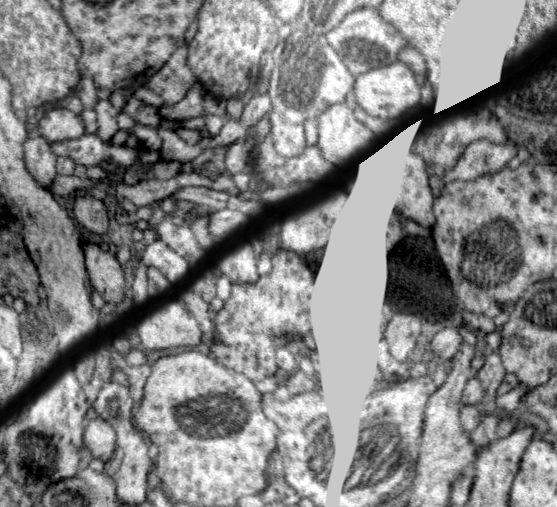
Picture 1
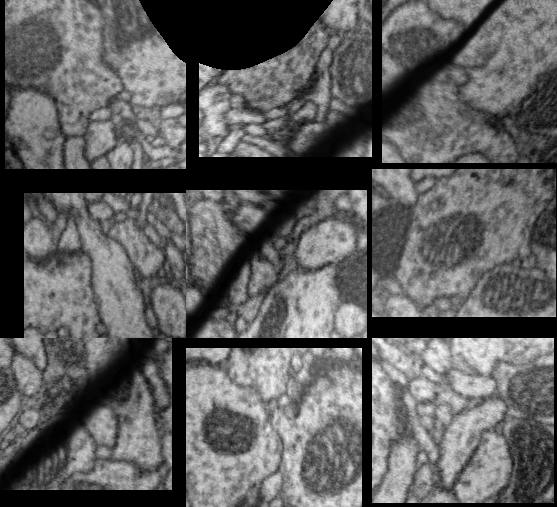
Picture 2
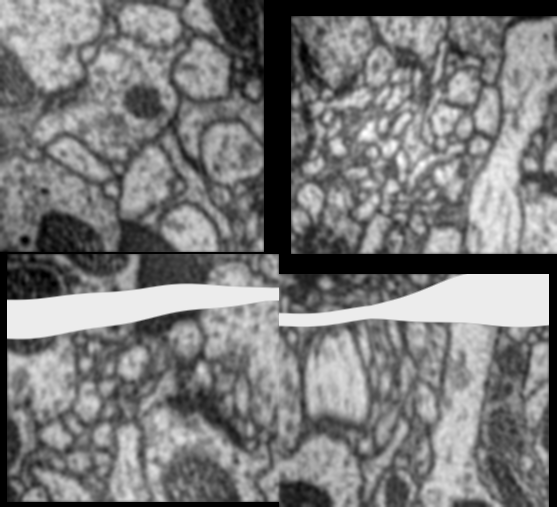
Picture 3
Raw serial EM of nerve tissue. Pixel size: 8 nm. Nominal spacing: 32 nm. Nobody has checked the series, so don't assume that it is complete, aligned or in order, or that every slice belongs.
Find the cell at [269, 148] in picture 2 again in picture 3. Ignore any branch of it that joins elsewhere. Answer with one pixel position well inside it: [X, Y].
[334, 130]

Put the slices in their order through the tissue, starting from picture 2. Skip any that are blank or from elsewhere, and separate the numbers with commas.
2, 3, 1

